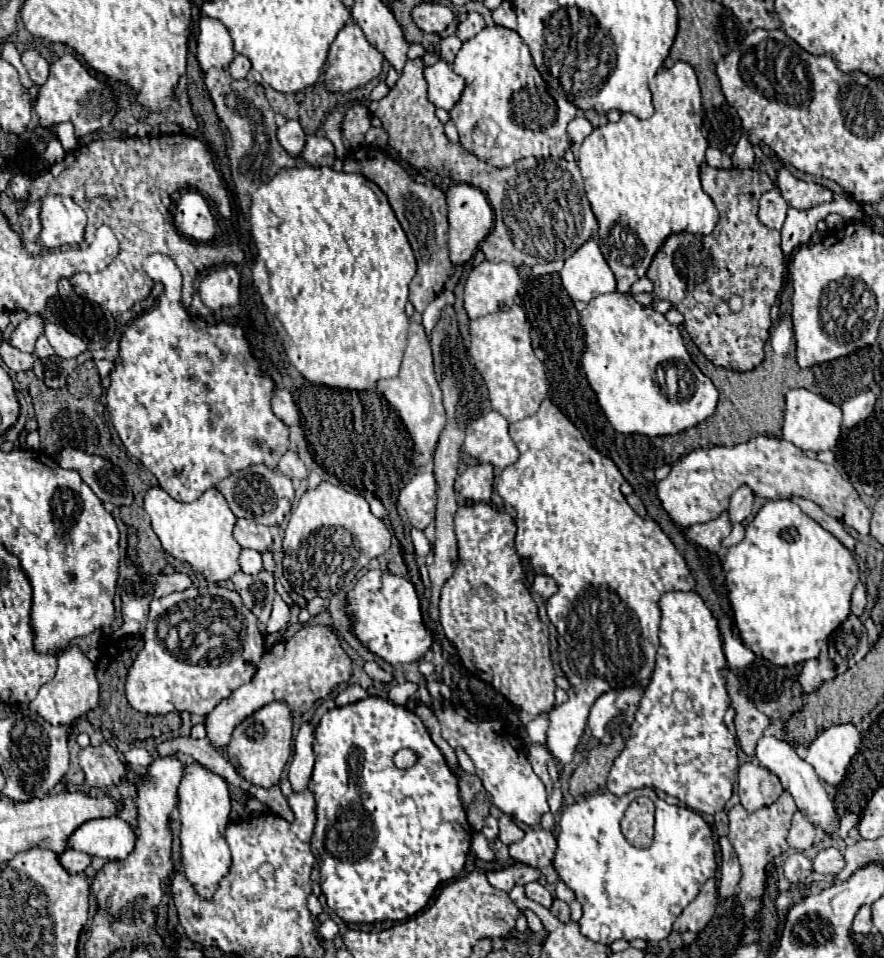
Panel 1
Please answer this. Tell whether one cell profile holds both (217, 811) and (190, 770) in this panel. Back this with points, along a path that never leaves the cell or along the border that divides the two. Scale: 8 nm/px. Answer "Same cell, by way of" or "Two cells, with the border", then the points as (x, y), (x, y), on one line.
Same cell, by way of (197, 774)

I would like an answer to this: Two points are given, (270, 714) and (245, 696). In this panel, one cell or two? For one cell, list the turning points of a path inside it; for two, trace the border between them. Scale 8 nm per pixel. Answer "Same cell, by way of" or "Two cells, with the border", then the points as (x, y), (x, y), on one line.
Two cells, with the border (224, 750), (230, 743), (235, 727), (240, 725), (255, 711), (261, 709), (261, 707), (272, 702), (285, 702), (293, 714)

